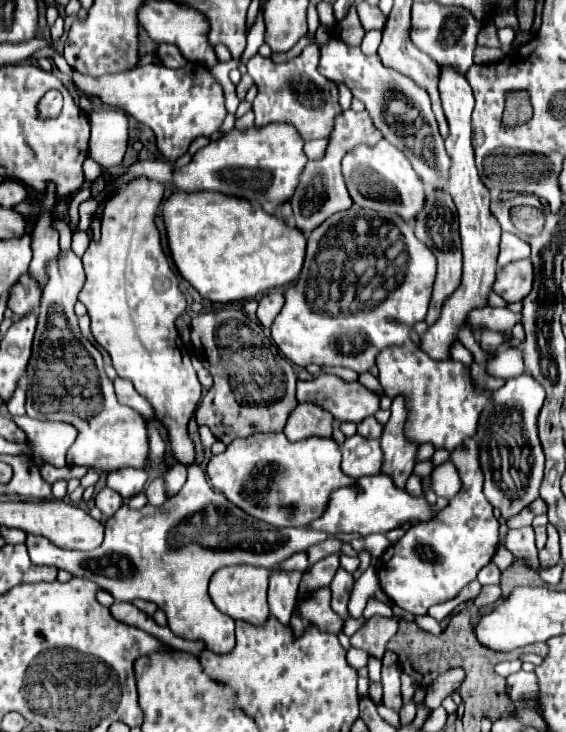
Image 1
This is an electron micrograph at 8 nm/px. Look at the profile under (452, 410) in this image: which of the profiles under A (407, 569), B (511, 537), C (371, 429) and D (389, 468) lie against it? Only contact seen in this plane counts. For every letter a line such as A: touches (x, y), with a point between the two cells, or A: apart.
A: touches (462, 443)
B: apart
C: apart
D: touches (405, 420)

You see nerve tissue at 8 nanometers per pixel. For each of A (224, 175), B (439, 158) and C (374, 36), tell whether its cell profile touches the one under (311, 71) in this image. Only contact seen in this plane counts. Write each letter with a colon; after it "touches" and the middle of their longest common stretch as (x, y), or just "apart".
A: touches (284, 123)
B: touches (321, 73)
C: apart

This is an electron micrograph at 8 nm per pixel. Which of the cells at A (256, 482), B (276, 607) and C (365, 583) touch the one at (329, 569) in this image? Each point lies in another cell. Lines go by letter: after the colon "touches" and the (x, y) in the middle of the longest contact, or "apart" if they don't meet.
A: apart
B: touches (299, 583)
C: apart

